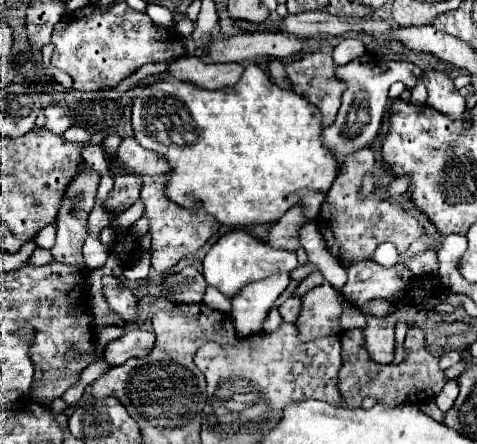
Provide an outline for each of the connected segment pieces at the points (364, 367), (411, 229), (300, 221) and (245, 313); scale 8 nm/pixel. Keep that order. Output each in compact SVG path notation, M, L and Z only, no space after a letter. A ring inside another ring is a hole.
M359 328L345 330L341 334L341 356L343 356L343 366L339 370L339 392L345 400L345 406L349 408L361 408L363 398L373 396L377 402L387 404L387 406L399 406L399 404L419 404L425 398L437 396L441 388L445 386L445 376L443 370L439 368L439 358L431 356L425 350L425 334L419 328L409 328L405 346L409 348L409 358L401 362L399 366L393 364L375 364L363 342L363 332Z
M361 148L357 154L351 154L345 158L345 164L341 166L341 172L337 180L333 182L325 204L331 206L331 220L329 228L333 232L333 240L329 240L329 250L339 260L359 262L371 258L375 248L383 242L393 242L399 252L405 252L407 246L411 246L419 236L423 236L423 226L405 210L401 210L399 204L387 202L381 198L381 194L371 192L365 200L359 200L359 186L365 174L373 172L373 150Z
M295 206L295 210L289 210L279 222L273 224L267 244L273 248L297 250L299 248L299 230L307 222L309 218L303 214L303 208Z
M287 272L273 274L265 280L245 284L231 298L231 318L235 322L235 330L239 338L261 332L261 324L265 316L269 314L273 302L289 286L289 282L291 282L291 276Z

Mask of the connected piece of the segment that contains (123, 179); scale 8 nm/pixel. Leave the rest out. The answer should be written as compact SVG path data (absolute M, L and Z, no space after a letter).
M105 152L105 158L109 160L109 174L115 180L115 186L109 192L107 200L103 200L103 208L107 212L113 212L117 216L123 210L127 210L139 198L139 192L143 188L143 180L135 172L127 170L127 168L121 168L117 164L115 156L111 156L111 154Z

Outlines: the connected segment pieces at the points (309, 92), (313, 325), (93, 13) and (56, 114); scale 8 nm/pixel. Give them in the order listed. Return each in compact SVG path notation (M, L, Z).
M321 42L321 50L285 64L287 76L293 82L295 92L305 96L321 110L325 128L331 126L331 122L335 120L341 106L341 94L345 90L345 84L337 82L337 78L333 76L337 64L333 62L331 54L333 48Z
M329 282L309 290L301 296L301 314L295 322L299 340L311 342L317 338L339 336L343 332L339 318L345 310L347 300Z
M113 2L113 4L87 4L85 8L73 10L69 14L63 14L61 20L53 28L53 56L51 62L71 74L73 88L81 92L99 90L103 86L117 86L121 80L137 72L143 64L149 62L173 62L187 54L183 36L173 28L159 28L153 24L153 20L147 16L147 12L135 12L129 8L127 2Z
M47 106L45 116L47 116L45 128L53 130L55 134L63 134L69 126L73 126L73 120L75 120L75 112L61 106Z

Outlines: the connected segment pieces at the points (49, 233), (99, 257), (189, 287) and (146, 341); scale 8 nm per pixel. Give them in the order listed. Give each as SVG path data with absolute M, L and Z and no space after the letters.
M45 226L37 236L35 236L35 244L39 248L45 248L45 250L51 250L53 244L55 244L55 226Z
M89 236L83 244L83 260L89 270L103 268L103 244Z
M187 266L183 268L179 274L173 274L169 278L163 280L163 296L169 296L173 294L177 302L183 302L183 304L199 304L203 300L203 294L207 290L207 282L203 280L203 276Z
M129 330L115 342L111 342L105 350L105 362L109 366L121 366L129 358L147 356L155 346L155 334L143 330Z

